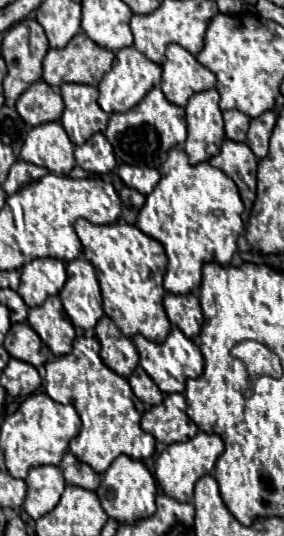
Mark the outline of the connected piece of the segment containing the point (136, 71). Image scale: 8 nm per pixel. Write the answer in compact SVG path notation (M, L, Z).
M124 47L116 53L114 65L112 69L104 75L104 79L100 81L98 89L100 89L100 97L98 97L98 105L108 113L126 113L132 107L136 107L142 97L152 89L158 87L162 79L162 67L156 65L154 61L150 61L144 53L136 51L134 47Z

